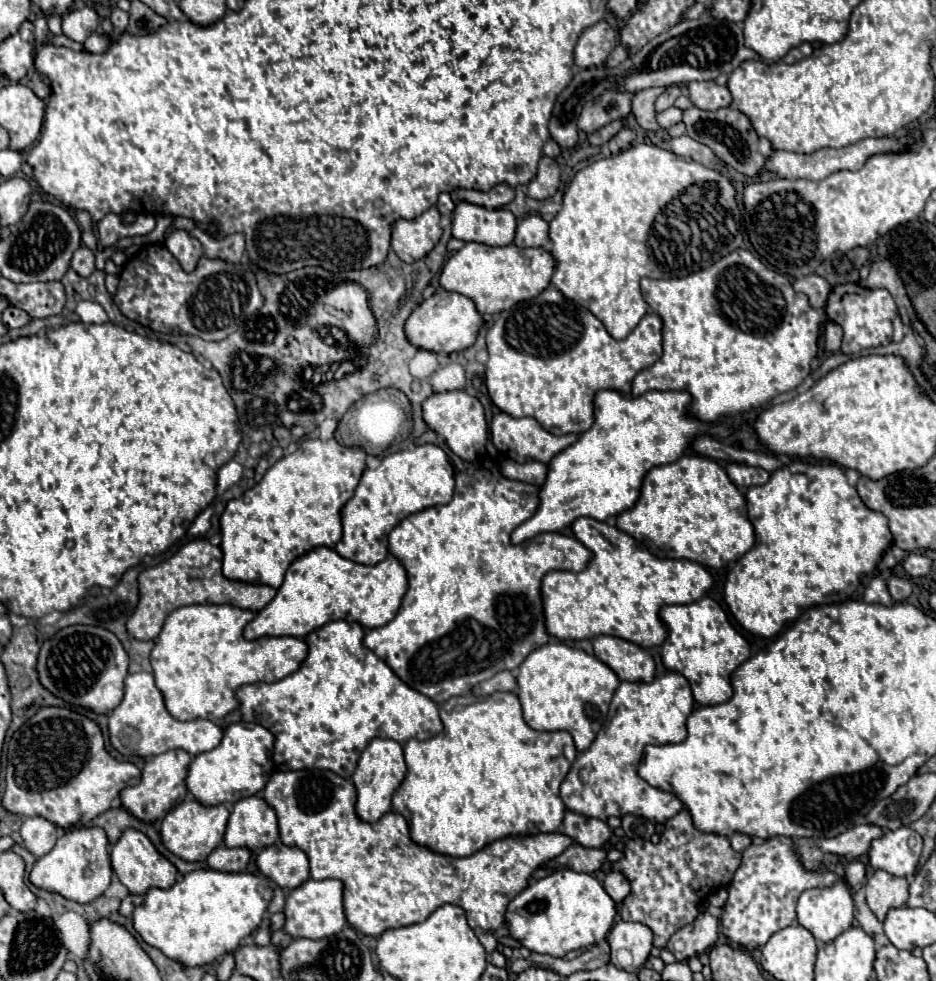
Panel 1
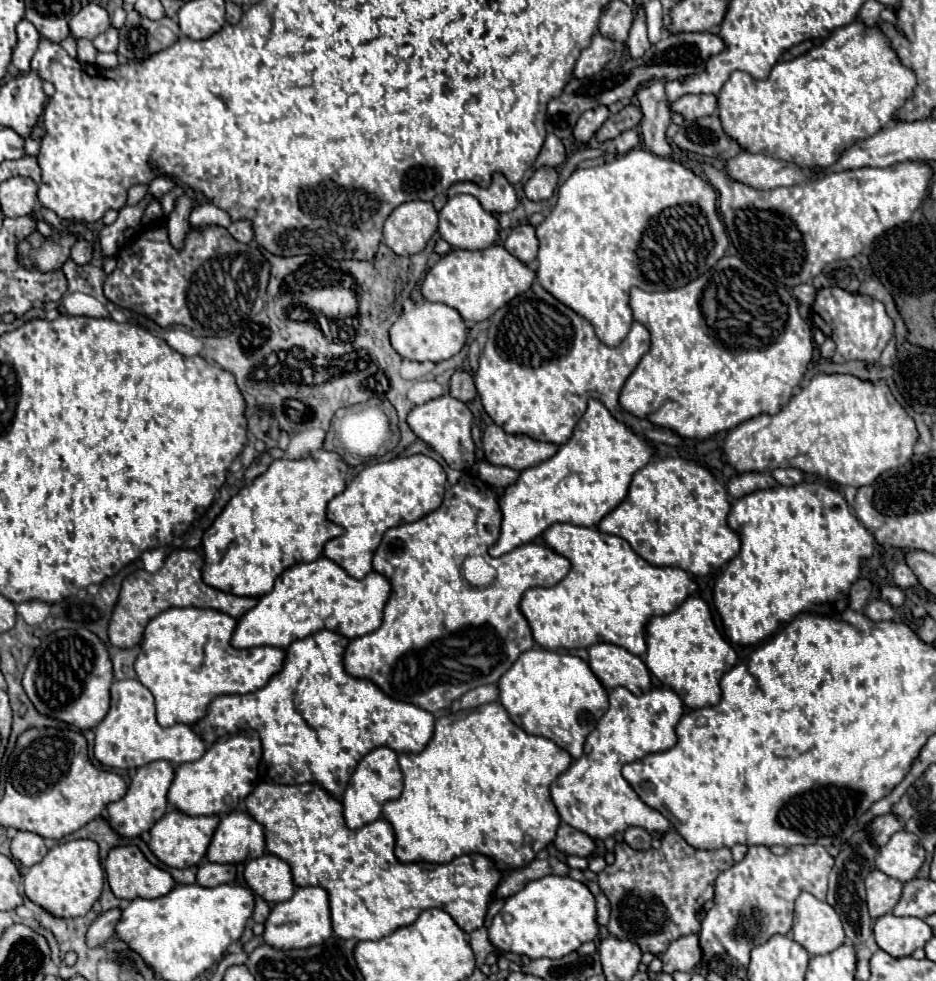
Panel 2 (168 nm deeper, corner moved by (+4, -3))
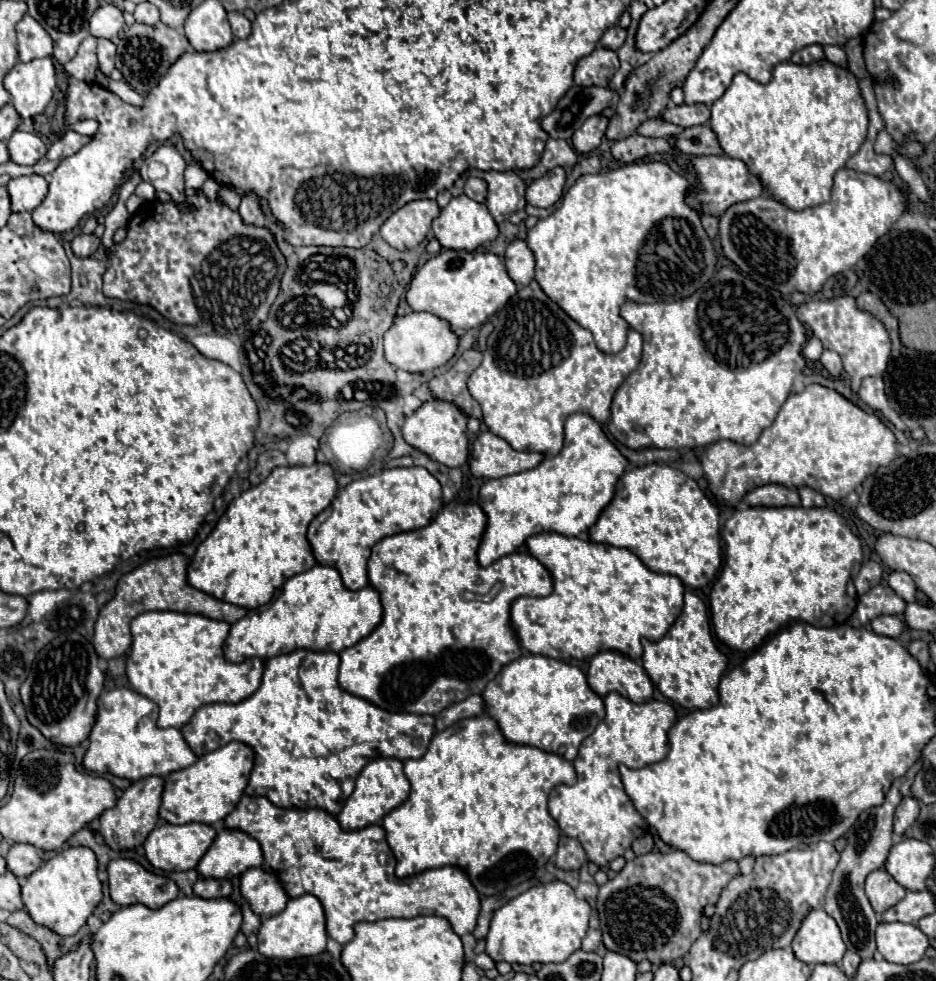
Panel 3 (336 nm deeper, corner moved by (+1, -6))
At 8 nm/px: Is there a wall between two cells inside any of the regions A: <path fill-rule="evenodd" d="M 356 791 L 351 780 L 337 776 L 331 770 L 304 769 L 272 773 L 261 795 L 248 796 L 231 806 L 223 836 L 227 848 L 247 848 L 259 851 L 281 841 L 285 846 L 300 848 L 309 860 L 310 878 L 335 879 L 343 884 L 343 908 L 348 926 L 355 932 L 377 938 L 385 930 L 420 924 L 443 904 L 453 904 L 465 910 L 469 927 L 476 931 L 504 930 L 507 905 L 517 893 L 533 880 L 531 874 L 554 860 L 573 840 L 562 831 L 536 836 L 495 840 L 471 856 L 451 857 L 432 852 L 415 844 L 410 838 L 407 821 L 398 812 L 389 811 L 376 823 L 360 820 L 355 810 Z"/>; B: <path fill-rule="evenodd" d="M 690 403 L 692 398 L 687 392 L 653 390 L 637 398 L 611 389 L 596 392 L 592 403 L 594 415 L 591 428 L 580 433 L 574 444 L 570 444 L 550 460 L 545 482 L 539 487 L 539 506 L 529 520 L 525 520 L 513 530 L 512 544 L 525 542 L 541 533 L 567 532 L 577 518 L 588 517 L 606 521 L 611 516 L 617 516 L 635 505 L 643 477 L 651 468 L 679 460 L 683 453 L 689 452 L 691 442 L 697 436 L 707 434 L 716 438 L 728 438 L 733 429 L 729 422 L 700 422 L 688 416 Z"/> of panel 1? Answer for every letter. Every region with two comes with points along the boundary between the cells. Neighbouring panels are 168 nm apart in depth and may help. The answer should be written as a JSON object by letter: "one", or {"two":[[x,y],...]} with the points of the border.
{"A":{"two":[[261,795],[276,816],[279,840]]},"B":"one"}

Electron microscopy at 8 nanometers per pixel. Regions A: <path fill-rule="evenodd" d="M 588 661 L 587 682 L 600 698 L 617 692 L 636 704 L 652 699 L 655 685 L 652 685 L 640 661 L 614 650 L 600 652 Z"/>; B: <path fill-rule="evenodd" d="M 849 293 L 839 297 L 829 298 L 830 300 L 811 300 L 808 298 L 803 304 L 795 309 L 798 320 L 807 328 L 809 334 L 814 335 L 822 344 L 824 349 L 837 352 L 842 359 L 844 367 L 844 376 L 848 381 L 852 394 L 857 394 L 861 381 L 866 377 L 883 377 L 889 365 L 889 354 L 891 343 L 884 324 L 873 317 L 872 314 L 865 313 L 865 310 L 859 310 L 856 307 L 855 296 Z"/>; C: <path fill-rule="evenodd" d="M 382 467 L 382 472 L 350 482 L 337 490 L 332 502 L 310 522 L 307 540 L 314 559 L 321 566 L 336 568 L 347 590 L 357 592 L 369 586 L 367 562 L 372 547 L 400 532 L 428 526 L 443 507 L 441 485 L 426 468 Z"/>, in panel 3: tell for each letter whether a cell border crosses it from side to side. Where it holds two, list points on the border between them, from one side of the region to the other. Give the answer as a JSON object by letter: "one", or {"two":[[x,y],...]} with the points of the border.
{"A":"one","B":"one","C":"one"}

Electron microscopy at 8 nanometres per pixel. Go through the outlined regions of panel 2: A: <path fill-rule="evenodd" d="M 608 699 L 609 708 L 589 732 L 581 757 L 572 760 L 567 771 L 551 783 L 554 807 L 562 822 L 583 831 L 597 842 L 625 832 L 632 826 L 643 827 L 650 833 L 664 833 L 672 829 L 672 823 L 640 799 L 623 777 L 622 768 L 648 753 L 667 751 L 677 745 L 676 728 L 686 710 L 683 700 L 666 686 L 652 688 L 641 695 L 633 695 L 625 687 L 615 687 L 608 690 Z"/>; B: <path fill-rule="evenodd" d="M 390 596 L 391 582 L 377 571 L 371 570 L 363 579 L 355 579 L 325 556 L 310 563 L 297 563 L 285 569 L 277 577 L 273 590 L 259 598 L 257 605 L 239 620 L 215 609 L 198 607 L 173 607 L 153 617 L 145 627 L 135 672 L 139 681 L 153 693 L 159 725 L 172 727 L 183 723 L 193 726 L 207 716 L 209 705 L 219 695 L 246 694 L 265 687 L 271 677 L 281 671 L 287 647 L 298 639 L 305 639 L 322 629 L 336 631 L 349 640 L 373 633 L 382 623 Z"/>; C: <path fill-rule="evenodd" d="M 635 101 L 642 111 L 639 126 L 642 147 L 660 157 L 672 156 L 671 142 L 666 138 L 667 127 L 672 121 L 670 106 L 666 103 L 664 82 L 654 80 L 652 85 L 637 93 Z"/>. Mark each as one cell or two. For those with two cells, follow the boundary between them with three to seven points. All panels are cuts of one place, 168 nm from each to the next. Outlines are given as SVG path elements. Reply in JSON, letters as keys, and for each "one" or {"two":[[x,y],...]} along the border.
{"A":"one","B":{"two":[[238,620],[230,638],[230,642],[237,648],[272,645],[280,646],[285,650]]},"C":"one"}

